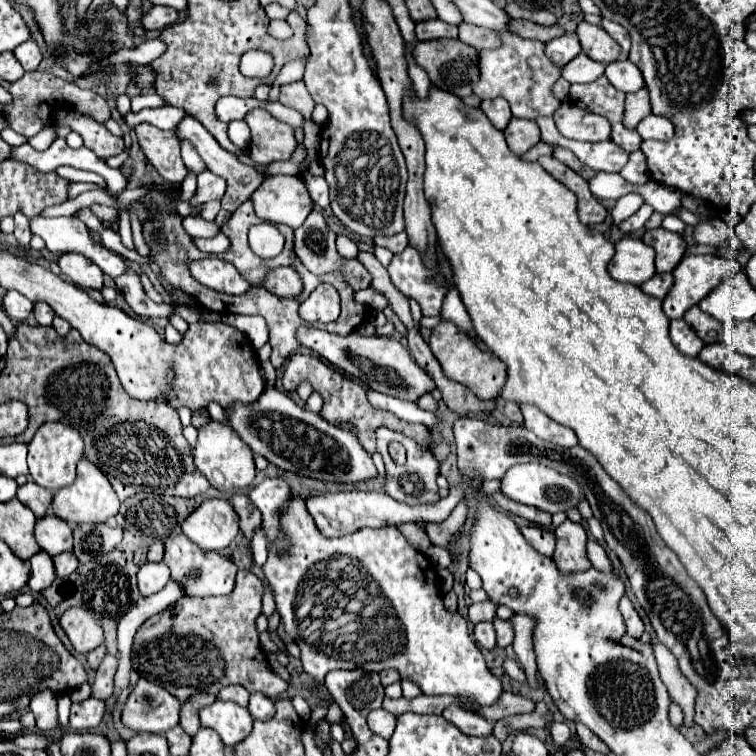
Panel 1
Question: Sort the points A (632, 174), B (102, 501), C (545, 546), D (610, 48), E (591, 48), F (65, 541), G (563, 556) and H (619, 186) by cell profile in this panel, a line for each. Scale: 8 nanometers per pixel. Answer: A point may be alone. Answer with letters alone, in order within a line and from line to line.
A
B
C
D E
F
G
H

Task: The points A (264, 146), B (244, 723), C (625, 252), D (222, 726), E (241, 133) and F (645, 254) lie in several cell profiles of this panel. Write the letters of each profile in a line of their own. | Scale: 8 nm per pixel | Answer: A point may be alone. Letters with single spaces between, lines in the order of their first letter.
A
B D
C F
E

